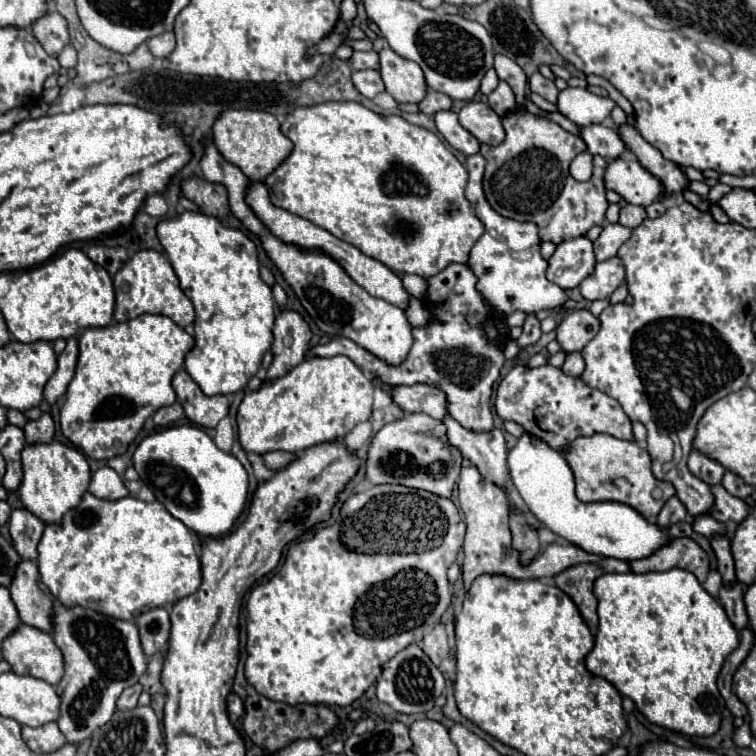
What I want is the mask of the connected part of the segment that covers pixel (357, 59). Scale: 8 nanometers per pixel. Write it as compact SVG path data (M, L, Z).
M369 50L369 52L353 52L351 56L351 66L355 70L367 70L367 68L377 68L377 52Z

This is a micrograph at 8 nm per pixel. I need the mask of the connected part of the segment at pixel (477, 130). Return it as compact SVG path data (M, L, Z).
M467 102L459 110L459 122L481 144L499 144L505 138L501 118L483 102Z

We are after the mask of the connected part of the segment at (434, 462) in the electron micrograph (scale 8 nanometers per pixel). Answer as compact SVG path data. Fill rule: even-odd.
M407 414L399 422L385 424L373 438L367 460L367 480L373 484L403 484L451 498L459 478L461 454L445 440L445 426L427 414ZM455 452L455 462L453 462Z

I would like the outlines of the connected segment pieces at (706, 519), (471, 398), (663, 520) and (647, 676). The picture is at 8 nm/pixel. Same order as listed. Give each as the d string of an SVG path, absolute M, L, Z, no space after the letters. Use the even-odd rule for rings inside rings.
M701 514L693 520L693 530L709 538L713 532L725 532L725 526L721 522L713 520L709 514Z
M449 264L437 276L427 280L427 300L433 320L425 328L413 328L413 346L409 356L399 366L389 366L387 362L375 358L371 352L361 348L349 338L335 338L329 344L319 344L311 348L309 356L349 356L363 372L379 378L385 384L429 384L445 392L449 414L465 428L473 430L491 430L493 428L493 410L491 394L493 384L499 378L499 372L505 364L501 340L509 334L509 326L503 316L499 316L487 300L477 290L477 276L465 264ZM485 320L493 320L499 336L489 340L483 328Z
M671 496L671 498L665 502L663 510L659 512L659 522L657 522L657 524L659 524L659 528L665 528L667 522L675 524L675 522L685 520L685 516L687 516L685 504L683 504L677 496Z
M673 568L667 572L647 572L647 574L603 574L595 580L595 588L593 588L595 596L599 598L599 630L595 636L595 648L587 654L585 666L589 668L589 672L593 672L595 676L601 676L605 680L609 680L621 694L629 696L635 706L639 708L639 712L653 724L681 732L681 734L689 734L689 736L711 736L719 730L721 726L721 712L725 710L725 702L717 690L717 676L721 672L721 666L725 662L725 658L739 646L739 632L733 628L733 624L729 622L723 606L709 596L703 586L697 582L697 578L691 572L685 572L681 568Z

